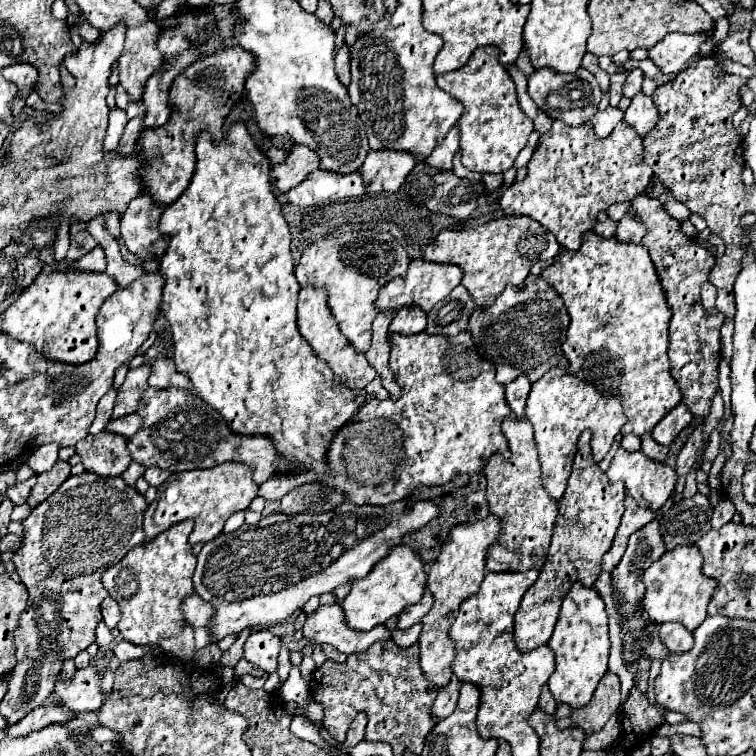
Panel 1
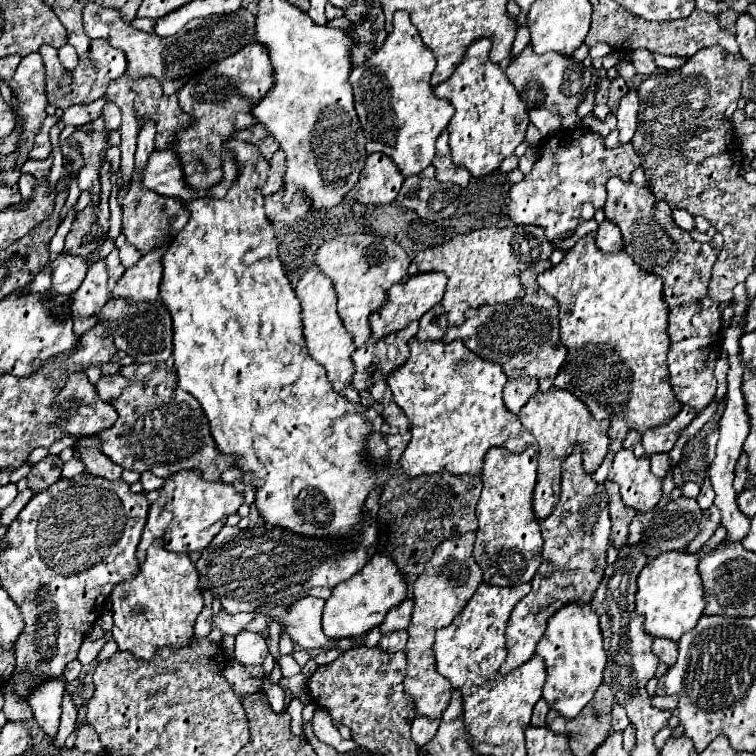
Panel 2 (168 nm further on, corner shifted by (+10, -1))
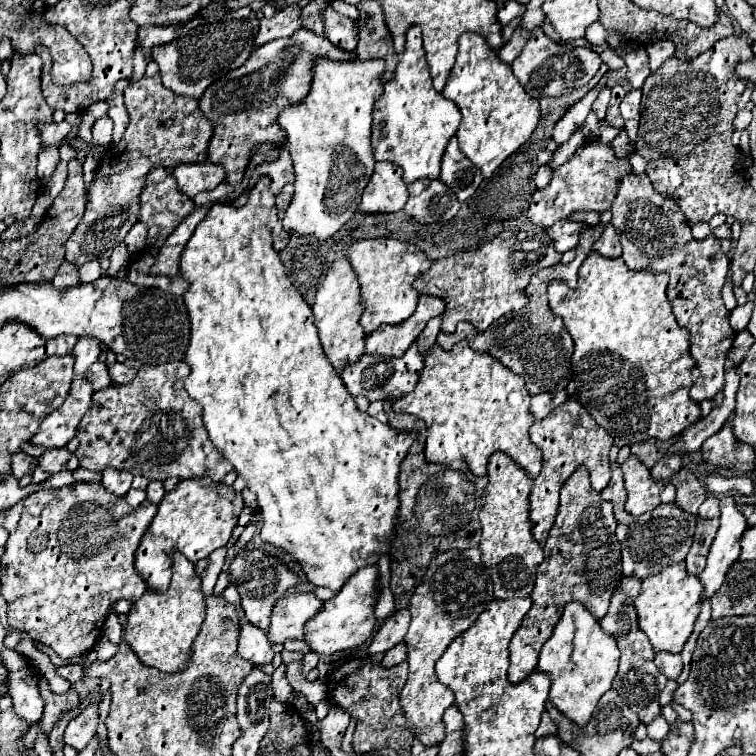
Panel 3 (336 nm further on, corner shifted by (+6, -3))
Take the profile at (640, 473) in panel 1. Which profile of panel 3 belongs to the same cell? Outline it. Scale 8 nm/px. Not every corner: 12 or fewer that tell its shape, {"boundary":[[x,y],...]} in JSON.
{"boundary":[[634,455],[620,465],[626,511],[638,517],[660,505],[664,483]]}

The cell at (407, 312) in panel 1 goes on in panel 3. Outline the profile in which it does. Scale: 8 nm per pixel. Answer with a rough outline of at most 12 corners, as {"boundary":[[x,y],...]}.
{"boundary":[[362,355],[340,371],[350,395],[368,401],[410,393],[424,363],[406,355]]}

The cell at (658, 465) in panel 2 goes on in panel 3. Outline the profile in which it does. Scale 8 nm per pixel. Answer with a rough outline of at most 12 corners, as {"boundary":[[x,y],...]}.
{"boundary":[[686,467],[672,475],[676,505],[696,515],[706,499],[702,483]]}

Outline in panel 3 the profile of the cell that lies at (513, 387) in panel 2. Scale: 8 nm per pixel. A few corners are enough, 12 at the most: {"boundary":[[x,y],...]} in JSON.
{"boundary":[[566,391],[532,395],[530,413],[544,419],[568,399]]}

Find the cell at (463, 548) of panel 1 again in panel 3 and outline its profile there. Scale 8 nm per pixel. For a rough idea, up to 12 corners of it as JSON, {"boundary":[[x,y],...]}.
{"boundary":[[480,549],[430,561],[410,599],[400,703],[416,739],[444,739],[454,693],[434,673],[492,601]]}

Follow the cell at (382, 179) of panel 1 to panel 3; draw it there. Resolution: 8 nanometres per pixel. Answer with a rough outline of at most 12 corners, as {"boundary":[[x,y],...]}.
{"boundary":[[376,163],[358,211],[396,213],[408,201],[402,167]]}

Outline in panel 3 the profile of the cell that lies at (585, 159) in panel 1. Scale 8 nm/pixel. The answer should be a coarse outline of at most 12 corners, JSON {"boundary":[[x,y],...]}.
{"boundary":[[584,141],[526,217],[544,229],[580,211],[610,211],[632,173],[610,145]]}

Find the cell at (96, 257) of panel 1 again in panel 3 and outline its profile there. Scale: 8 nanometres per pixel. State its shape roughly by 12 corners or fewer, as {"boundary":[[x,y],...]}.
{"boundary":[[64,261],[52,279],[56,289],[80,283],[78,267]]}

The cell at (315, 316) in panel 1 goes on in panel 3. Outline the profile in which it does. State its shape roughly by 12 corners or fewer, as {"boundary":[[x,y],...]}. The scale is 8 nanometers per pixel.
{"boundary":[[346,259],[316,289],[314,317],[336,371],[364,351],[360,285]]}

